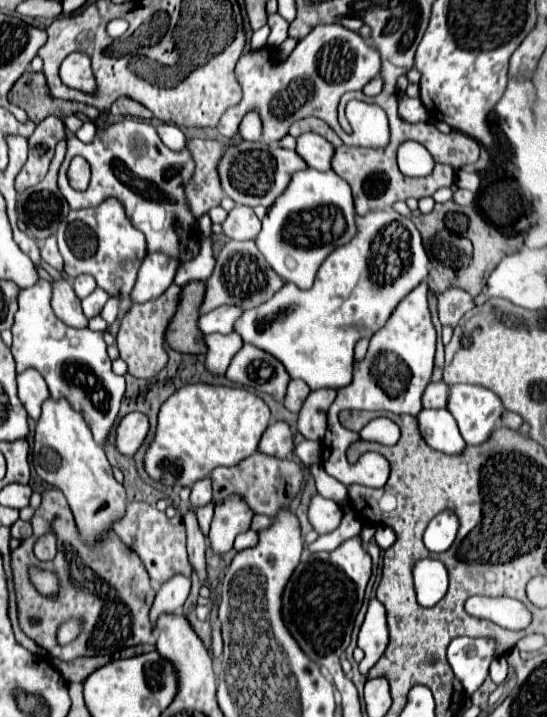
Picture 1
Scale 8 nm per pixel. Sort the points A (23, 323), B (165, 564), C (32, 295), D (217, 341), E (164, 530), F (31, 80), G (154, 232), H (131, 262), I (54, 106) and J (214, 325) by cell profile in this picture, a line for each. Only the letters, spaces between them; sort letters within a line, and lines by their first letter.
A C
B E
D
F I
G
H
J

